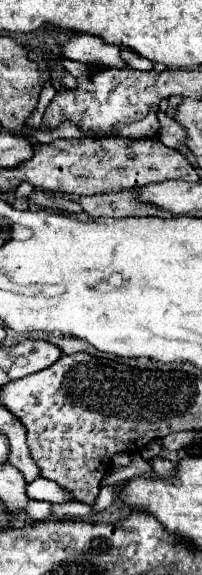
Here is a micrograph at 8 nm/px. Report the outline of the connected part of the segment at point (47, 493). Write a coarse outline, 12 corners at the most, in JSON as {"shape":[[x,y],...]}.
{"shape":[[40,476],[28,484],[32,500],[48,500],[54,504],[72,502],[62,486]]}

